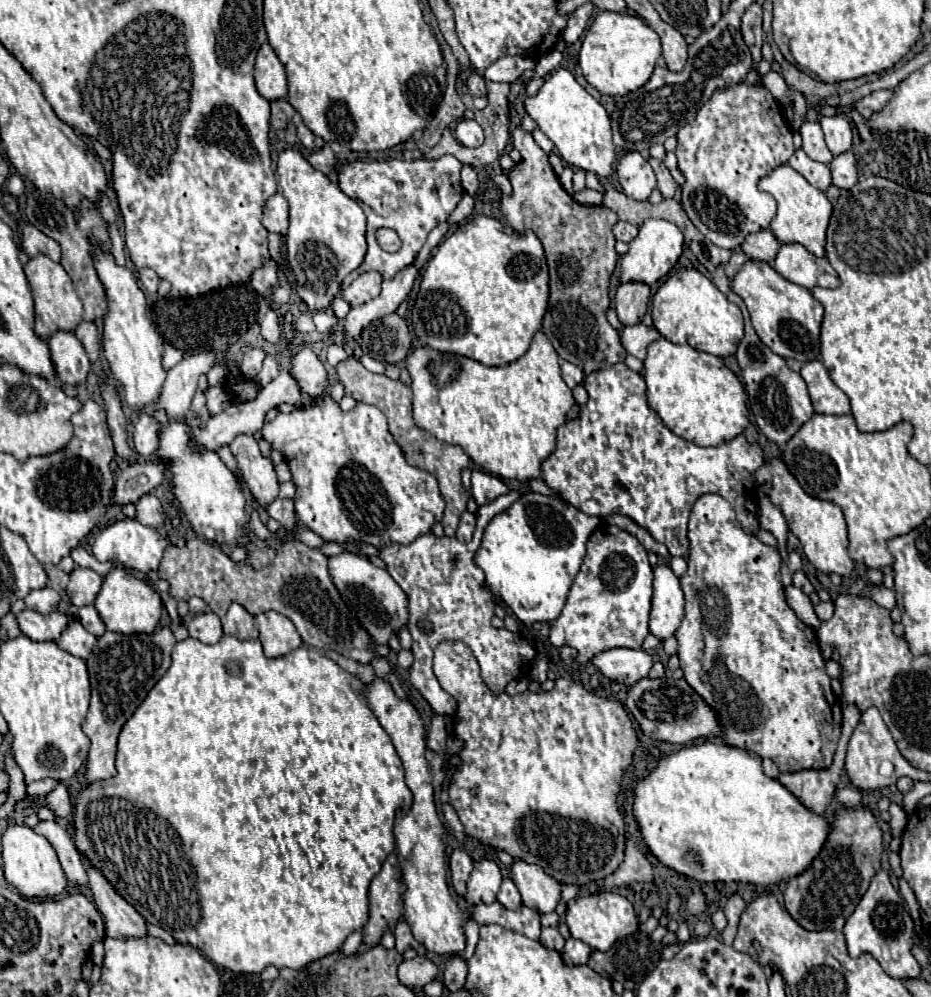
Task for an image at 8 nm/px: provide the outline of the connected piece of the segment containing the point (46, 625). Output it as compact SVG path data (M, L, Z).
M25 608L23 612L15 614L15 620L19 624L21 634L25 634L31 640L45 642L45 640L57 640L65 626L69 624L69 616L61 612L51 612L51 614L39 614L35 610Z

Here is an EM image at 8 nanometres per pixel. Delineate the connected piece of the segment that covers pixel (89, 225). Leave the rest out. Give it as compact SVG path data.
M33 188L33 192L27 198L27 220L39 228L41 232L45 232L47 236L51 236L53 240L59 242L61 250L63 250L63 258L61 258L61 266L65 268L65 272L71 276L75 290L83 302L83 320L87 322L95 322L101 320L107 314L107 298L105 298L105 290L101 286L101 280L95 272L93 266L93 258L89 254L91 248L91 236L101 242L103 246L109 246L109 226L103 220L103 216L87 202L83 200L83 212L81 218L75 220L75 214L57 198L53 198L51 194L45 194L37 188Z

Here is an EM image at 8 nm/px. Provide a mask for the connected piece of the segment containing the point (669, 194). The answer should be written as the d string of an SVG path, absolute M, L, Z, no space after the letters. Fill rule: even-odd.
M649 158L649 164L651 164L651 168L653 168L655 174L657 174L657 188L659 188L661 196L663 196L663 198L673 198L677 186L675 186L675 180L671 178L667 166L663 164L663 160L653 160L653 158Z

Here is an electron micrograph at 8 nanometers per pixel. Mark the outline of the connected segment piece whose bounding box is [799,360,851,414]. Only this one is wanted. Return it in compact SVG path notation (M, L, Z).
M807 362L799 372L809 388L809 396L817 414L851 414L849 398L829 378L827 368L819 362Z

